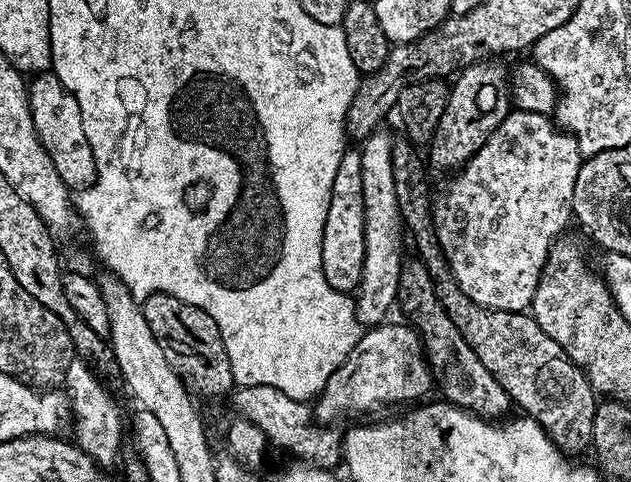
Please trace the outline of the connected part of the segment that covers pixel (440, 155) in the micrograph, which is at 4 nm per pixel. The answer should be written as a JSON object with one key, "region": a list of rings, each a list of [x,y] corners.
{"region":[[[489,58],[468,65],[459,71],[454,80],[456,82],[451,83],[446,112],[442,112],[442,120],[438,120],[438,128],[426,150],[427,161],[432,161],[438,169],[447,172],[459,170],[476,155],[482,144],[490,140],[498,124],[508,117],[511,105],[508,70],[498,62],[501,61]]]}

